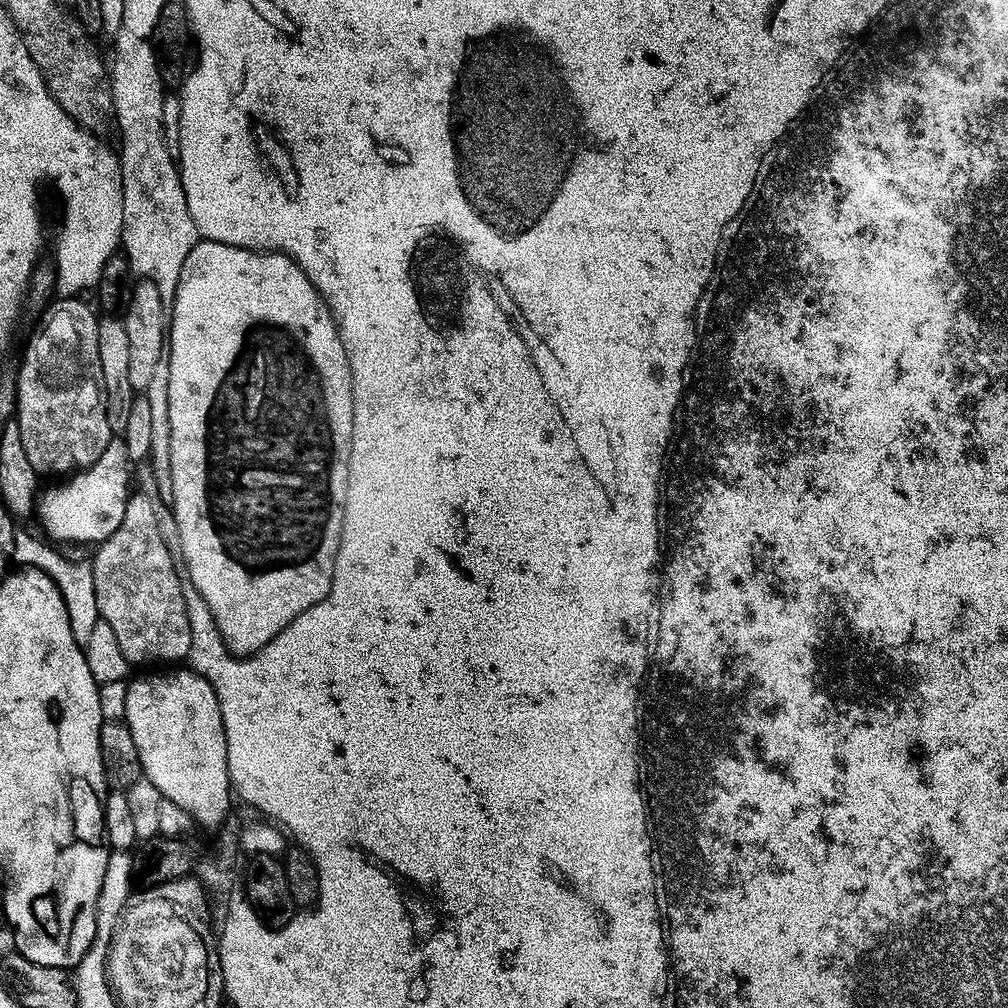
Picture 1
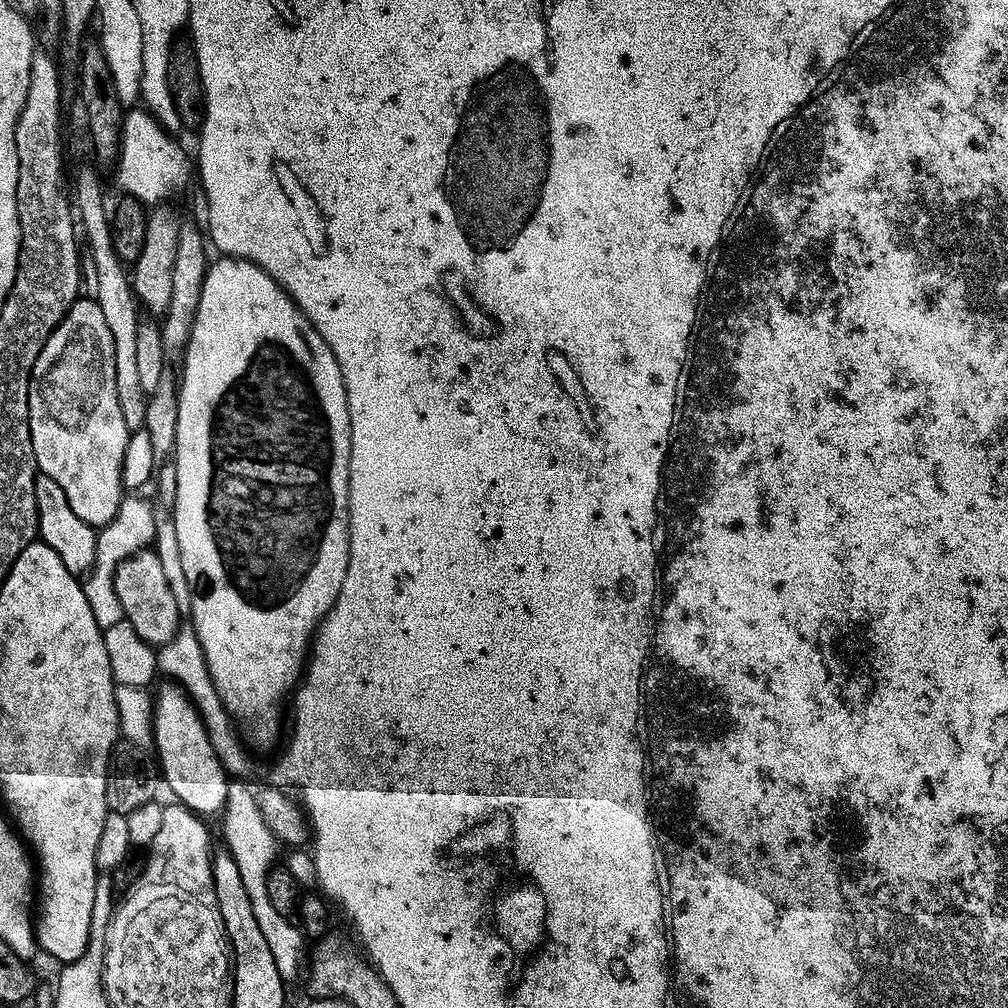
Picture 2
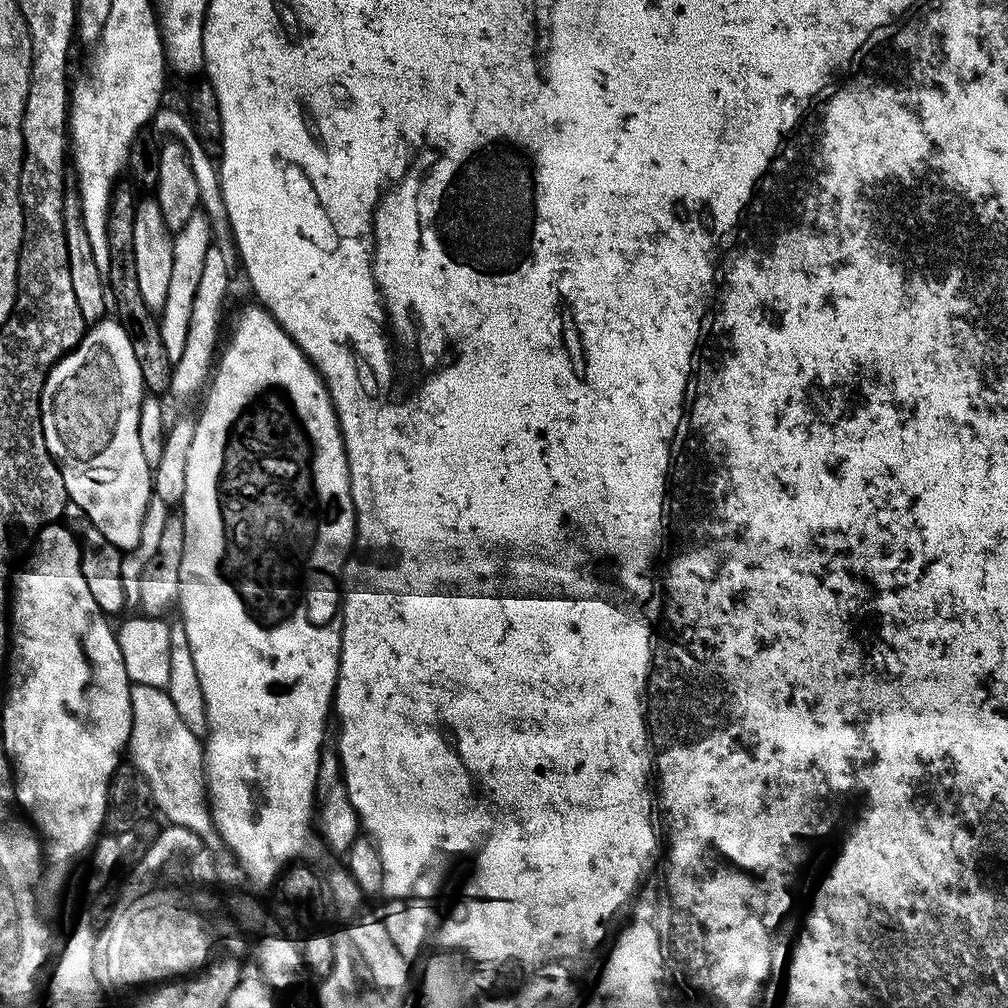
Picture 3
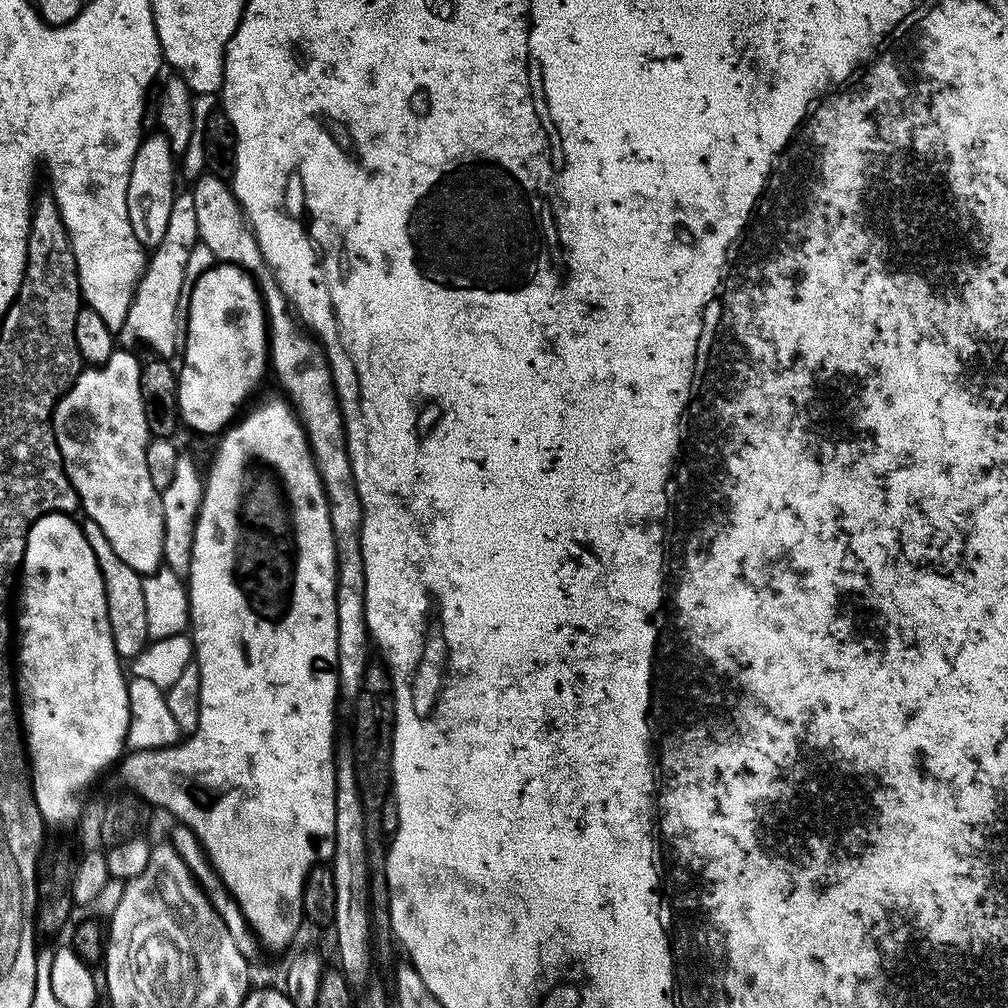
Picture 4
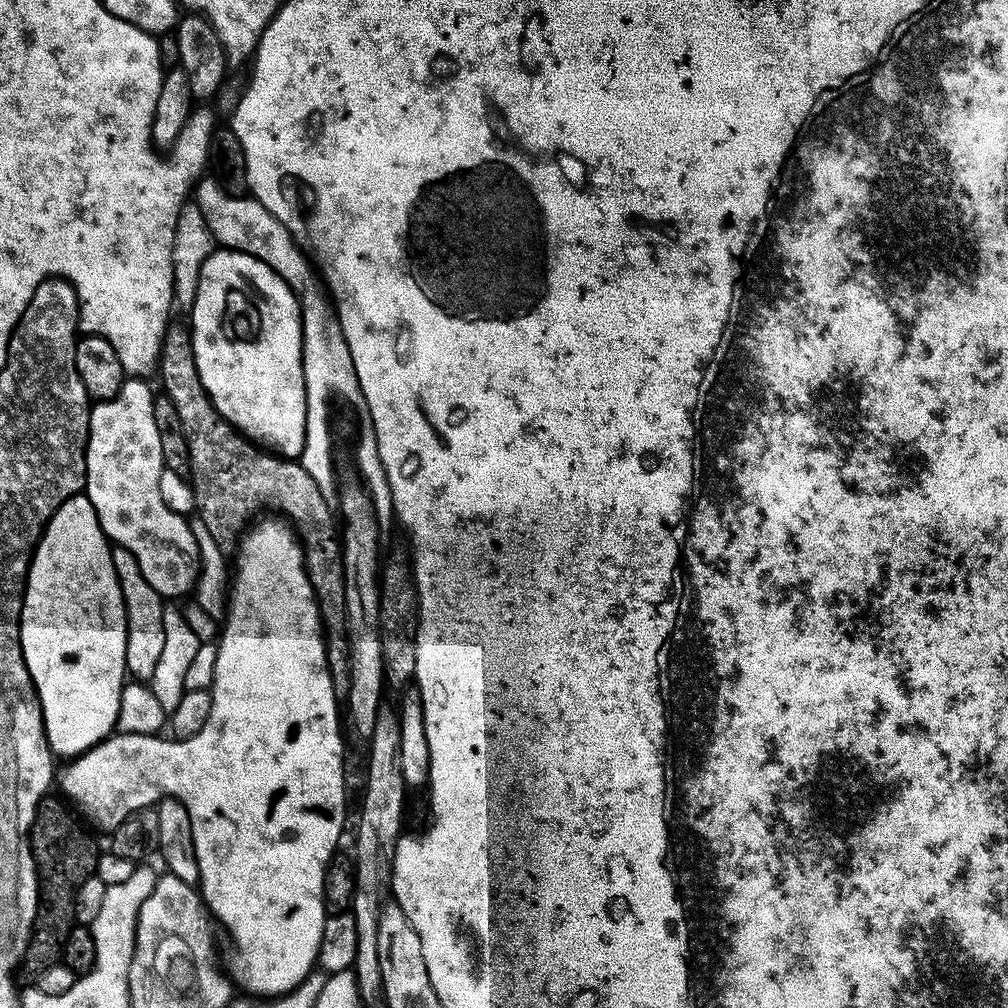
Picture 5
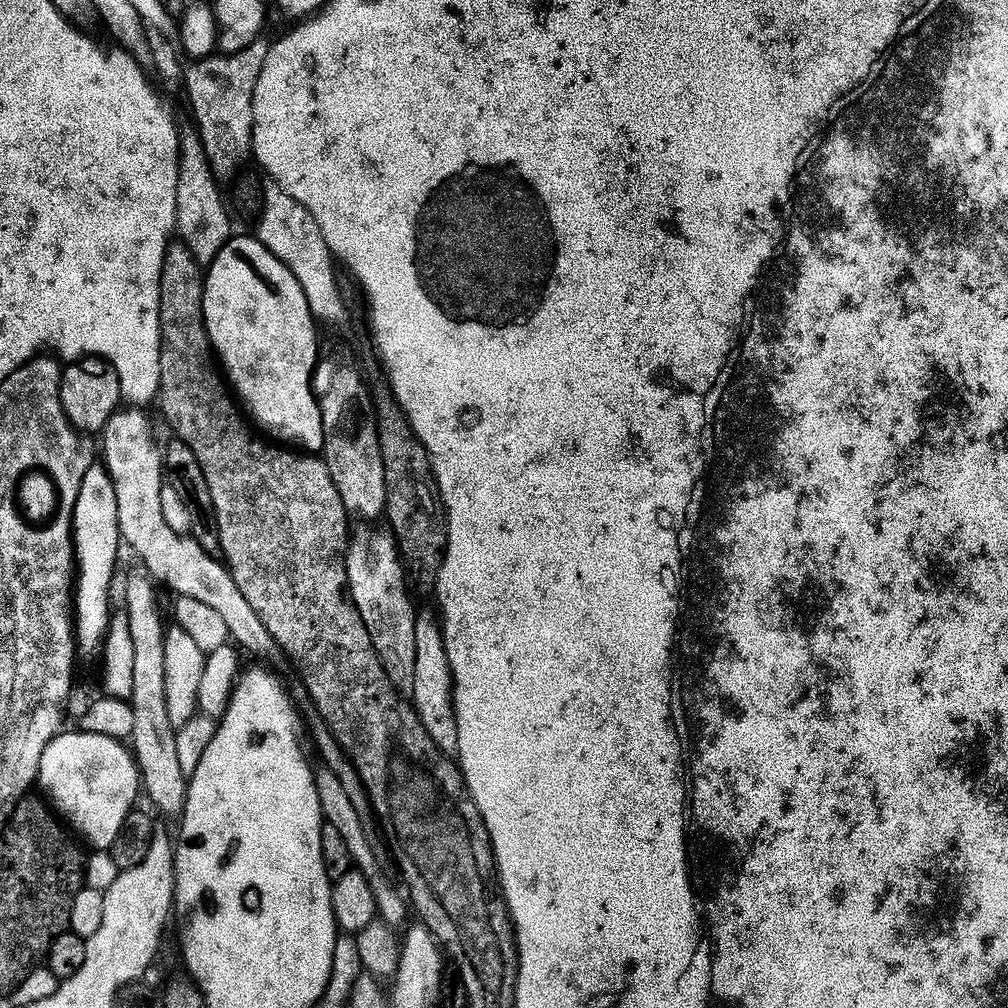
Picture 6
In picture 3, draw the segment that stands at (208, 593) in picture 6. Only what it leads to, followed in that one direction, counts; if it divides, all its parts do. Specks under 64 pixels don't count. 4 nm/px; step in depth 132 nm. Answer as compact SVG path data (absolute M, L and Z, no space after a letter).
M105 318L95 321L85 331L84 337L80 339L76 347L71 352L64 353L52 369L44 376L44 385L40 391L40 425L42 426L42 434L46 442L46 450L52 455L52 460L56 463L56 469L60 471L62 482L68 491L68 499L74 505L84 511L84 516L100 531L99 539L103 543L112 545L117 550L134 550L137 549L141 525L143 523L144 511L148 506L148 501L154 495L153 493L153 469L148 468L143 458L141 443L139 441L139 416L140 408L146 396L144 387L144 379L142 378L142 370L138 366L138 358L134 358L134 346L130 346L130 338L128 331L121 326L119 320L115 318Z

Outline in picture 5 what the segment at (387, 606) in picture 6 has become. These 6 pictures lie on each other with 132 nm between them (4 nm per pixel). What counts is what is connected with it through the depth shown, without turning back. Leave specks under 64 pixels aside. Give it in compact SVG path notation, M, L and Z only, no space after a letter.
M381 702L374 718L371 739L385 740L388 752L372 748L368 752L368 785L364 788L364 805L360 808L360 829L356 832L356 888L352 891L350 913L357 924L357 952L352 965L361 1001L368 1004L381 997L381 968L378 962L378 918L384 897L381 892L389 889L392 878L393 845L400 839L404 824L404 791L406 785L400 769L400 714L397 705Z

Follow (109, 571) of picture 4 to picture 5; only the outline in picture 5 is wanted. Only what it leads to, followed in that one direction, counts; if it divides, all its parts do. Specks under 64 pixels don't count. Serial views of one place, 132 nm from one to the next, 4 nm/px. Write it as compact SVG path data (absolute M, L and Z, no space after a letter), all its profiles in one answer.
M119 546L112 549L114 570L118 574L118 582L124 599L124 609L128 619L128 633L126 634L126 662L124 667L127 675L136 682L151 681L154 666L158 666L158 658L162 655L162 645L166 642L166 632L162 630L162 614L165 601L156 593L154 586L142 578L142 570L138 570L138 562L130 550Z

